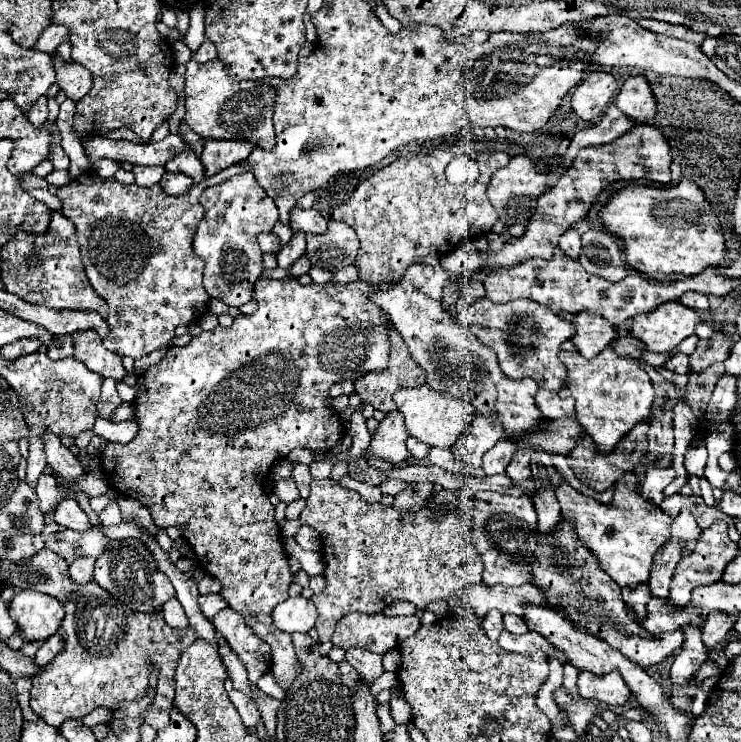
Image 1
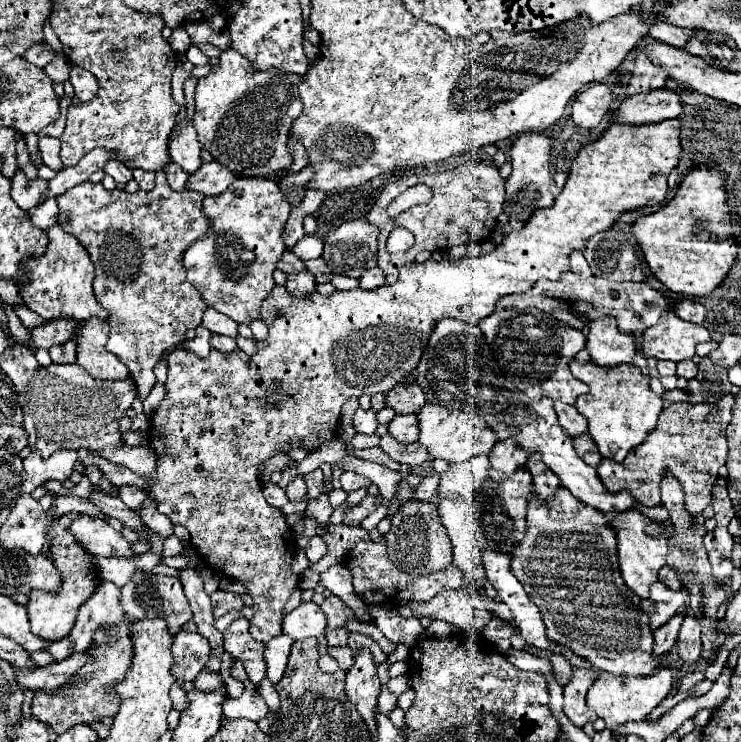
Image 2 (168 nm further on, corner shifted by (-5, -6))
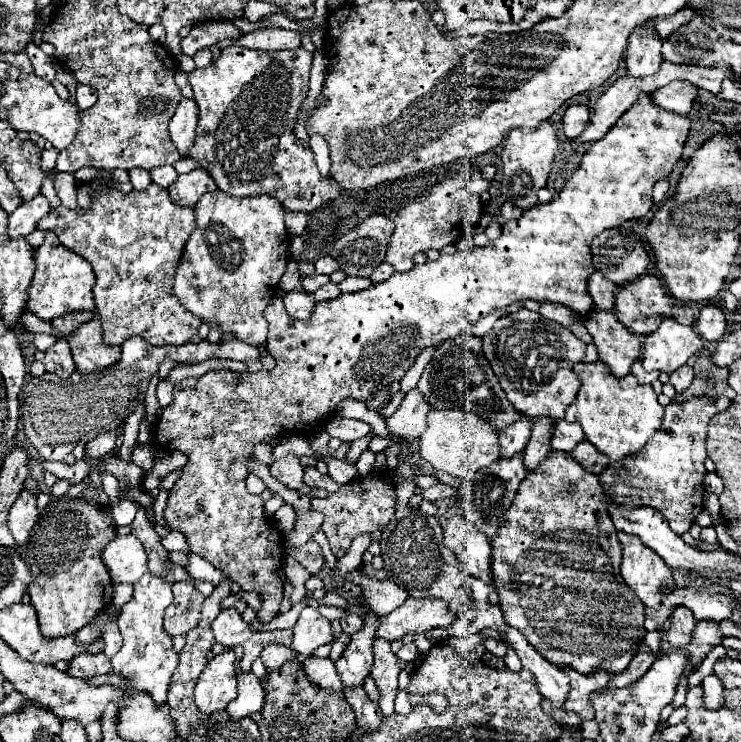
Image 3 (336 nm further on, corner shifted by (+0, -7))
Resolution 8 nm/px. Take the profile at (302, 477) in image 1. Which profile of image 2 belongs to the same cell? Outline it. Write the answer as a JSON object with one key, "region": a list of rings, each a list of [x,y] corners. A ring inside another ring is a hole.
{"region":[[[313,470],[313,472],[305,474],[303,478],[305,478],[305,484],[307,484],[307,498],[313,500],[323,488],[323,474],[321,474],[321,470]]]}

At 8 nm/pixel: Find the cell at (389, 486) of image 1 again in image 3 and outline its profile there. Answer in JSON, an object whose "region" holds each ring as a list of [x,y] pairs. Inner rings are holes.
{"region":[[[438,483],[438,485],[434,485],[434,487],[430,487],[430,489],[424,491],[424,499],[436,501],[436,499],[444,499],[444,497],[456,497],[456,493],[458,493],[458,491],[452,489],[450,485]]]}

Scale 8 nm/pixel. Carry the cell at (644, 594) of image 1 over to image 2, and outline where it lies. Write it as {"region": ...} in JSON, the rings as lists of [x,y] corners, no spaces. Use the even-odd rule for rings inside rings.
{"region":[[[655,582],[651,586],[651,596],[641,600],[641,610],[649,616],[649,626],[657,630],[679,610],[683,610],[683,614],[689,614],[689,592],[687,590],[673,592],[661,582]]]}

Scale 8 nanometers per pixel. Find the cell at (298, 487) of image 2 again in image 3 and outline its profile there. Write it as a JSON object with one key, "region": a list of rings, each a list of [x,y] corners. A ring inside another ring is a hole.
{"region":[[[286,455],[282,459],[276,459],[270,463],[270,473],[288,489],[298,489],[304,485],[304,467],[300,465],[296,455]]]}

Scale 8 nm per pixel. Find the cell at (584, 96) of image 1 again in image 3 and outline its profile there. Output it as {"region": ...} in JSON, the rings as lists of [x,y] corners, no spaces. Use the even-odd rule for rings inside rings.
{"region":[[[572,105],[566,109],[564,117],[562,117],[562,125],[564,125],[564,135],[572,141],[576,139],[588,125],[590,119],[590,111],[584,105]]]}

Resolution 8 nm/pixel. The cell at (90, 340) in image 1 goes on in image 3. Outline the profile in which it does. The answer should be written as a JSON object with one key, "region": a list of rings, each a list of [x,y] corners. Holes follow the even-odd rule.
{"region":[[[92,319],[80,329],[76,329],[70,337],[66,337],[76,367],[80,373],[92,373],[98,369],[106,369],[120,359],[120,349],[110,349],[102,341],[102,325],[98,319]]]}

